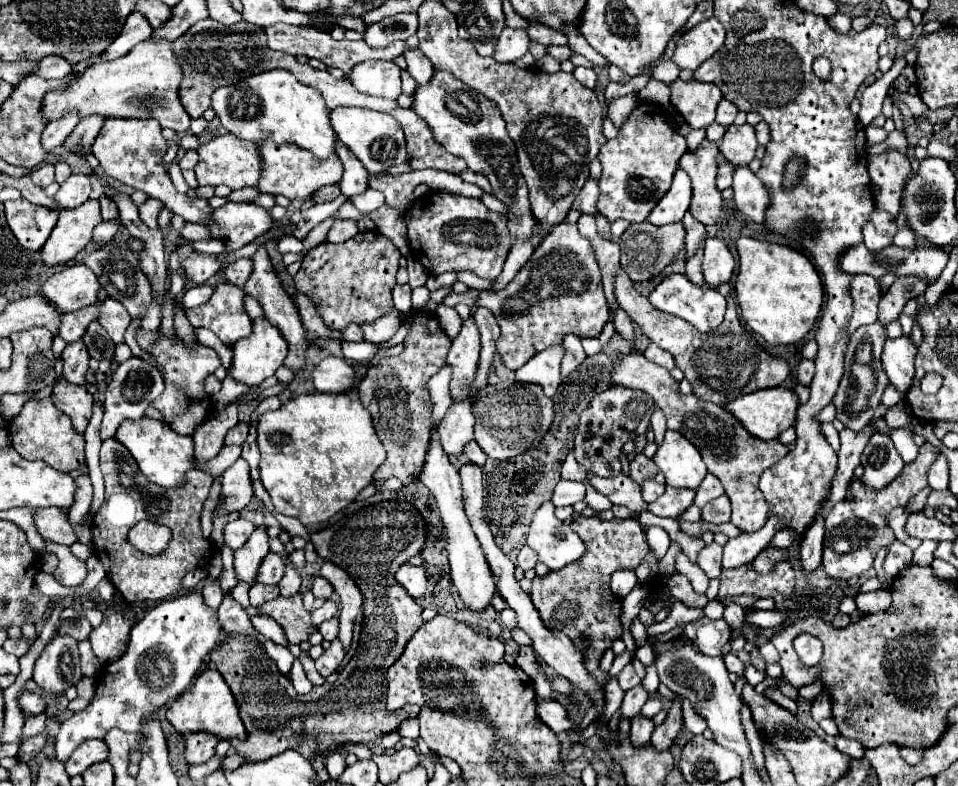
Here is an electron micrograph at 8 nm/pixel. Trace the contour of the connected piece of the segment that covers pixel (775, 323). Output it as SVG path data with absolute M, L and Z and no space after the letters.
M739 238L739 274L735 296L745 326L771 344L799 342L815 324L823 304L821 278L811 260L789 244L775 244L755 238Z

